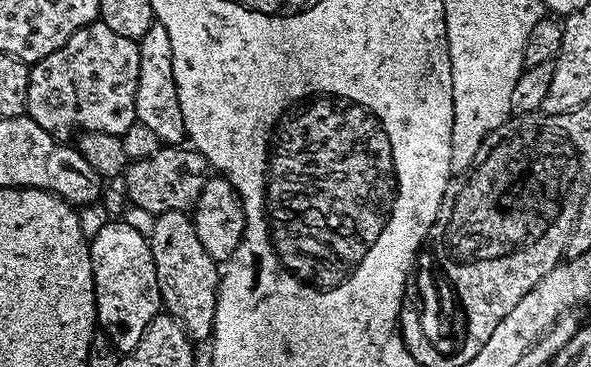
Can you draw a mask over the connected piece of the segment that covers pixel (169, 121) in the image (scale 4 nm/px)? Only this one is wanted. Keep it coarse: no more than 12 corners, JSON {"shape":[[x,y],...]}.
{"shape":[[166,26],[138,43],[136,119],[161,145],[183,145],[186,122]]}

